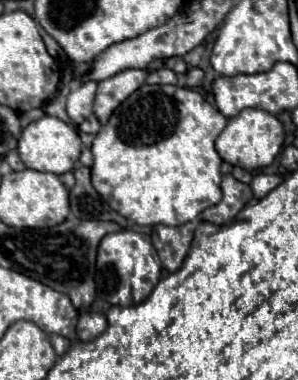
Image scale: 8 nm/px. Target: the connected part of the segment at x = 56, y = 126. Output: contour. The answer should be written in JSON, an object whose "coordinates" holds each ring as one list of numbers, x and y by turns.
{"coordinates":[[45,114,41,120,37,122,31,122,23,134,21,134,21,140,19,140,19,156,23,160,23,164,31,170,39,170,39,172,51,172,51,174,65,174,73,168,73,164,79,160,79,154,81,154,81,138,77,134,77,128,55,118,55,116,49,116]]}

